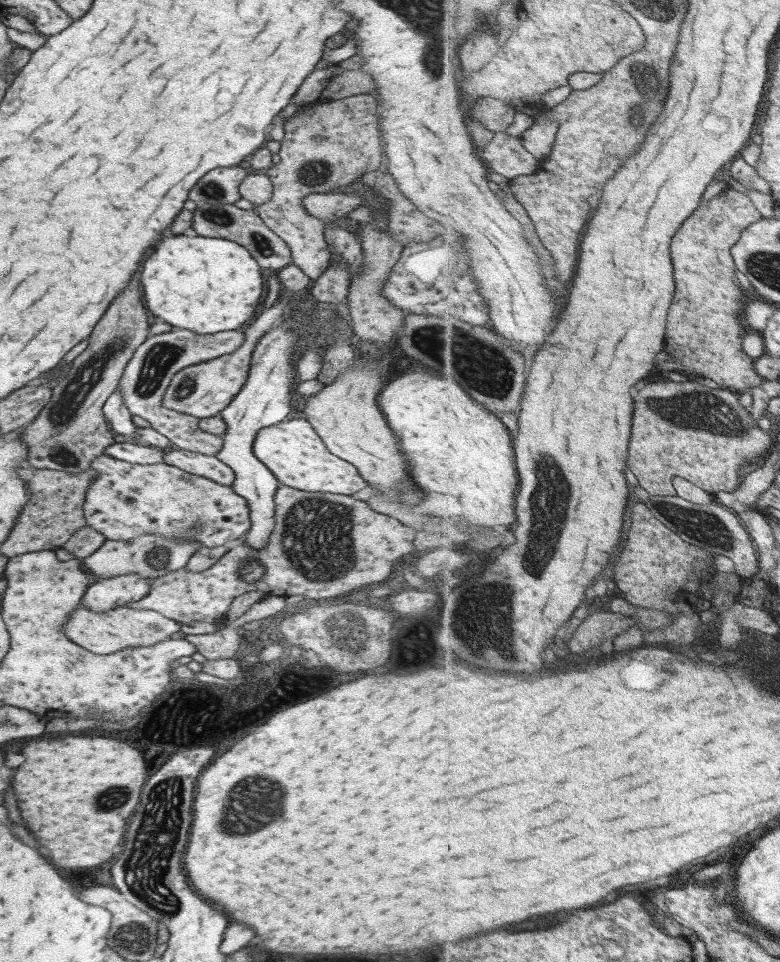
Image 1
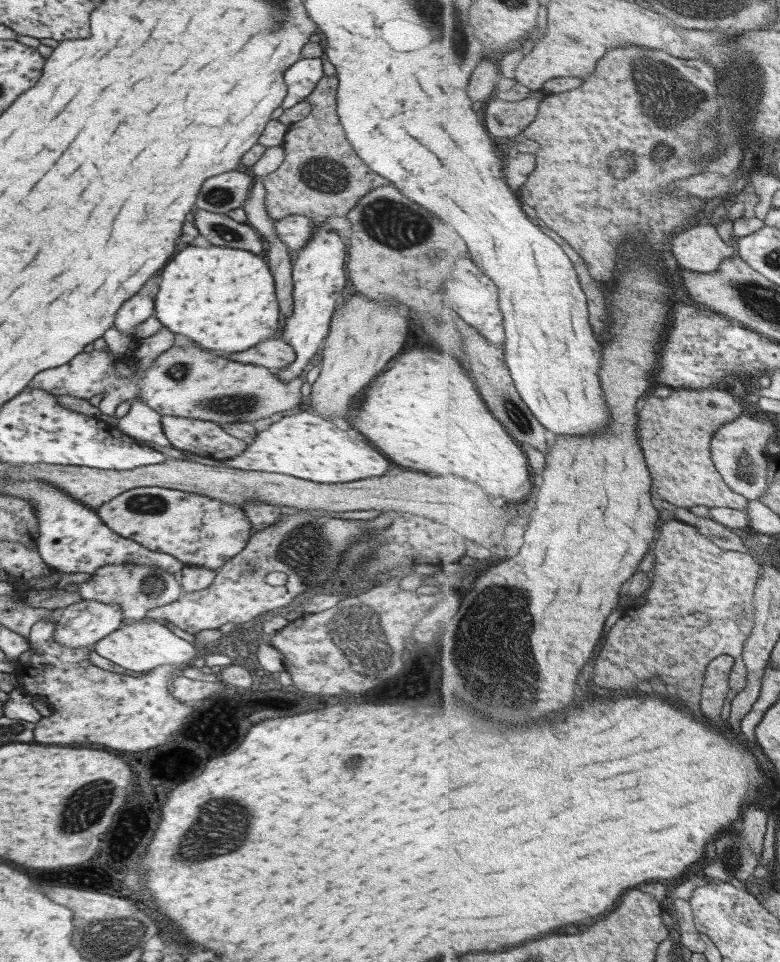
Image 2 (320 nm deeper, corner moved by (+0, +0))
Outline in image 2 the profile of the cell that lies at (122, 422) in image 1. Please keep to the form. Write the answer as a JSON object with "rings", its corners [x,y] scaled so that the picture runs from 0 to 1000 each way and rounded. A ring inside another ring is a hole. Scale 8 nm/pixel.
{"rings":[[[173,305],[156,315],[155,320],[147,324],[145,339],[164,350],[173,350],[173,339],[197,327],[196,313],[194,308]]]}

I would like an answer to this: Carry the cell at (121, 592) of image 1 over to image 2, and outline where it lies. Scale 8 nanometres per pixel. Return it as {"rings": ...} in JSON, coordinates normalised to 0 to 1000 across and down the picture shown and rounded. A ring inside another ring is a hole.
{"rings":[[[105,623],[101,627],[94,627],[78,633],[69,647],[67,664],[83,674],[117,673],[122,667],[153,653],[155,643],[155,633],[149,628],[132,628],[124,624]]]}

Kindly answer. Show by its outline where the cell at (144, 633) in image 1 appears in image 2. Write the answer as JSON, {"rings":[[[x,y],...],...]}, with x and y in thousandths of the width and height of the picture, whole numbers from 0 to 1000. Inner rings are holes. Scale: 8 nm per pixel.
{"rings":[[[194,646],[191,648],[174,647],[171,649],[155,650],[142,659],[133,661],[122,667],[117,675],[127,682],[137,684],[171,699],[186,699],[196,696],[209,690],[223,690],[236,692],[245,688],[253,681],[245,668],[227,662],[221,656],[212,652],[210,647]]]}

